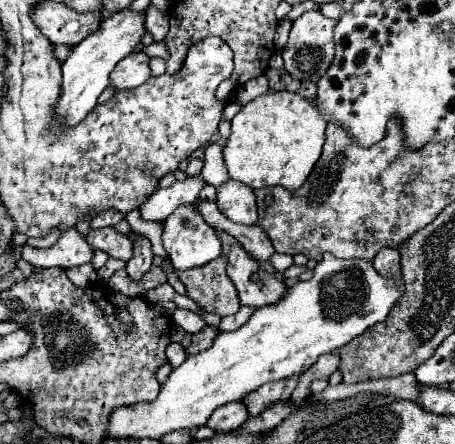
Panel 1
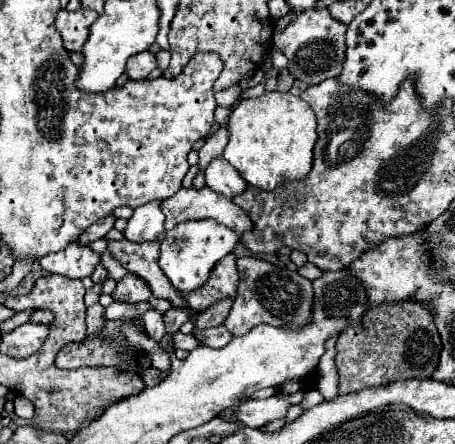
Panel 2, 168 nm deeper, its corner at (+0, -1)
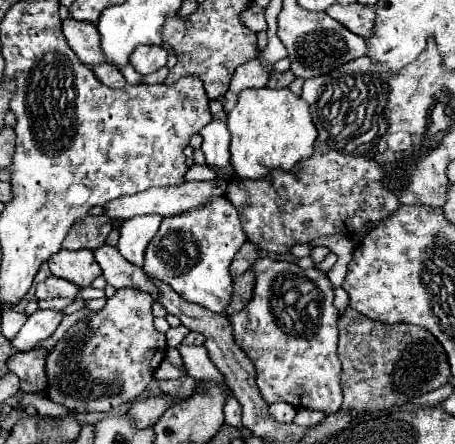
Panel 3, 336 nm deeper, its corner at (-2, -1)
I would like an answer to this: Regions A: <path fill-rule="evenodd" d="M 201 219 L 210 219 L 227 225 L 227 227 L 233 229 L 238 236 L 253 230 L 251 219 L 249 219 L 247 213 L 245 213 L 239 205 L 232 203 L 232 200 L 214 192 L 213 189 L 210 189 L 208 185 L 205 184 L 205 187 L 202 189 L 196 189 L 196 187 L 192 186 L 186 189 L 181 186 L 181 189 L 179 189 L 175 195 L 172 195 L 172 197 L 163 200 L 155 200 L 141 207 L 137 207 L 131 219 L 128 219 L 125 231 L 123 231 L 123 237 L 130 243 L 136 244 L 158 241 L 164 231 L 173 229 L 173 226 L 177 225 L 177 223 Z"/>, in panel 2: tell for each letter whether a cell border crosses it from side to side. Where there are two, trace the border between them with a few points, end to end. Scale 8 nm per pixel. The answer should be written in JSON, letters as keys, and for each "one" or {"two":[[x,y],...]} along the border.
{"A":{"two":[[161,200],[159,208],[164,214],[164,230]]}}

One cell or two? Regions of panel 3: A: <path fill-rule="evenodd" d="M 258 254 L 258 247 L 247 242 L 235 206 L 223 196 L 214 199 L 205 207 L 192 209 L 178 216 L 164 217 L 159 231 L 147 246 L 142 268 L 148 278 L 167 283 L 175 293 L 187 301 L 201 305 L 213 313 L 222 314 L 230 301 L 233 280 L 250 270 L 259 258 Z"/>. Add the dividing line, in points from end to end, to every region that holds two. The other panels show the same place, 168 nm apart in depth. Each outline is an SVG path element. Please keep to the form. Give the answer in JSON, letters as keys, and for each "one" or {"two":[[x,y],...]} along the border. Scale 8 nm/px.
{"A":{"two":[[246,242],[236,251],[228,266],[228,273],[233,279]]}}

